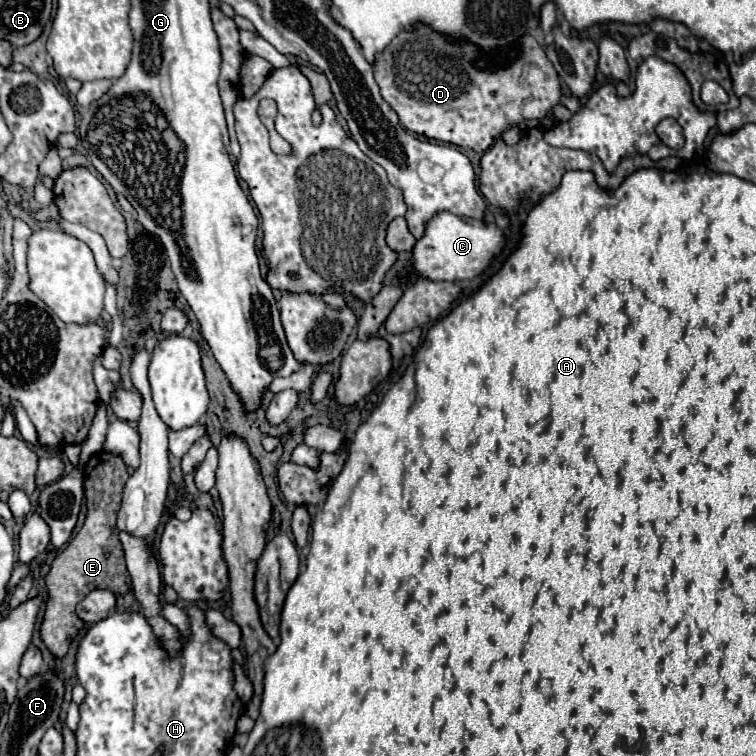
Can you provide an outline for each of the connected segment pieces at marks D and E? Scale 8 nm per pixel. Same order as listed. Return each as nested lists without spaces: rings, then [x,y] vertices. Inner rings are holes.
[[[416,28],[414,32],[402,32],[402,36],[396,36],[390,42],[390,48],[382,52],[382,60],[374,64],[374,78],[384,100],[398,112],[400,124],[404,128],[432,140],[448,142],[484,154],[504,130],[508,130],[510,126],[518,126],[522,120],[542,120],[560,102],[560,78],[544,48],[532,36],[524,36],[520,40],[520,46],[522,52],[518,60],[514,60],[506,68],[478,70],[472,64],[480,56],[480,50],[474,44],[450,44],[444,36],[434,36],[430,28]]]
[[[110,452],[94,454],[84,466],[84,490],[86,490],[86,522],[82,530],[70,540],[70,544],[54,558],[50,572],[46,574],[48,602],[44,620],[40,624],[40,638],[54,658],[64,658],[70,640],[82,630],[82,622],[76,616],[78,602],[86,592],[104,588],[114,594],[126,594],[130,590],[130,574],[124,564],[124,550],[118,538],[116,514],[122,502],[122,490],[128,480],[126,464],[120,456]]]

